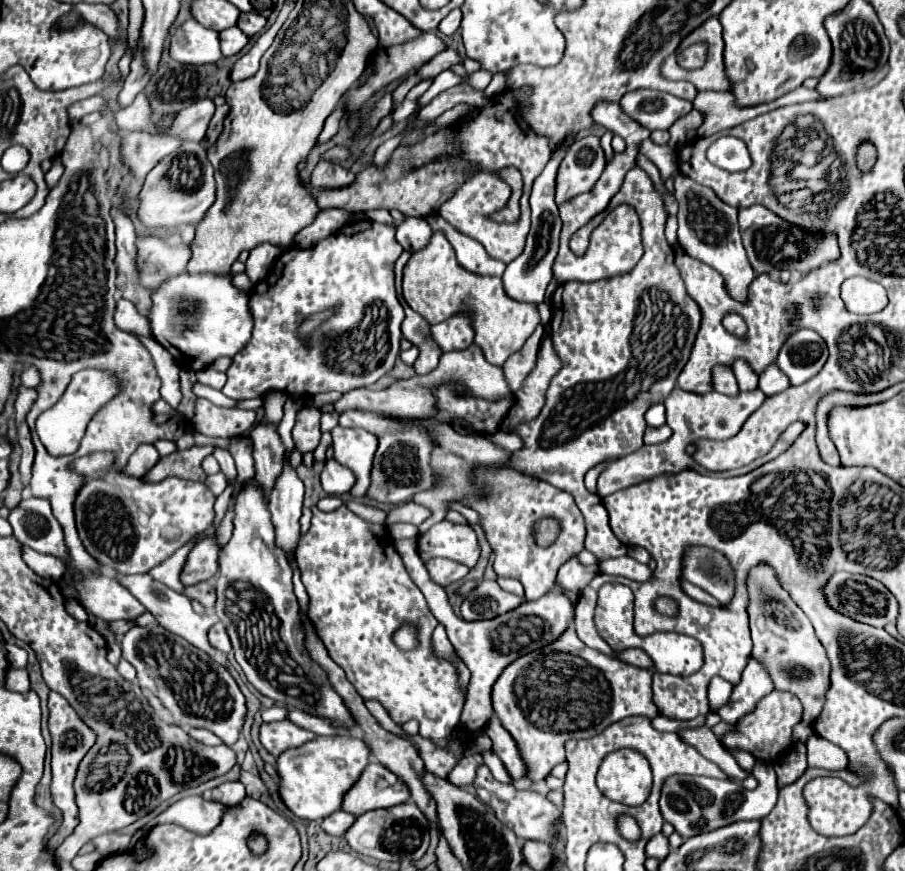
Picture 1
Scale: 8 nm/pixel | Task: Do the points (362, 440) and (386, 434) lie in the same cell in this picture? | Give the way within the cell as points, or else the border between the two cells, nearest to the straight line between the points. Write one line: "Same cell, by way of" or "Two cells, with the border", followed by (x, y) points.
Two cells, with the border (338, 425), (343, 428), (368, 430), (373, 436), (377, 437), (378, 448), (372, 463), (370, 486), (368, 493), (365, 494), (365, 500)

